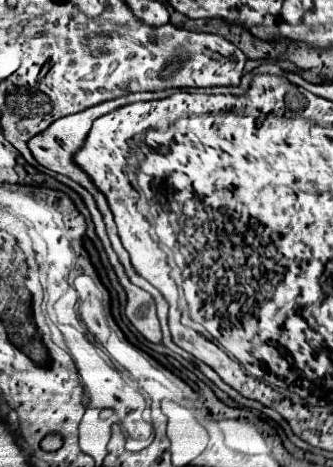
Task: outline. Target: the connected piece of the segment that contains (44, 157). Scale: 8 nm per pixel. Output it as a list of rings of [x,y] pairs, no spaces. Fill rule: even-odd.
[[[139,92],[139,94],[127,94],[127,96],[121,96],[121,98],[115,98],[115,100],[107,100],[107,102],[101,102],[101,104],[97,104],[97,106],[91,106],[91,108],[87,108],[87,110],[83,110],[83,112],[77,112],[77,114],[69,114],[69,116],[63,116],[63,118],[59,118],[57,122],[53,122],[53,126],[49,126],[47,130],[43,130],[41,134],[37,134],[31,142],[29,142],[29,148],[31,148],[31,152],[33,152],[33,156],[37,158],[37,162],[41,164],[41,166],[45,166],[45,168],[49,168],[49,170],[53,170],[53,172],[59,172],[59,174],[65,174],[65,176],[69,176],[71,180],[75,180],[75,182],[79,182],[81,186],[85,186],[93,196],[95,196],[95,200],[97,200],[97,206],[99,206],[99,210],[101,210],[101,214],[103,214],[103,220],[105,220],[105,226],[107,226],[107,234],[109,234],[109,240],[111,240],[111,246],[113,246],[113,250],[117,252],[117,256],[119,256],[119,260],[121,260],[121,264],[125,266],[125,270],[127,270],[127,276],[129,276],[129,280],[135,284],[135,286],[139,286],[139,288],[143,288],[143,290],[147,290],[149,294],[153,294],[155,292],[155,288],[149,284],[149,282],[145,282],[143,278],[139,278],[139,274],[133,270],[133,264],[129,262],[129,254],[127,254],[127,250],[123,248],[123,244],[119,244],[119,234],[117,234],[117,224],[113,222],[113,212],[109,210],[109,204],[105,202],[105,194],[101,194],[101,190],[97,190],[97,186],[93,186],[93,180],[73,162],[73,154],[77,154],[77,150],[81,150],[81,146],[85,144],[85,136],[89,134],[89,130],[91,130],[91,126],[93,126],[93,122],[99,118],[99,116],[105,116],[107,112],[111,112],[111,110],[117,110],[117,108],[121,108],[121,106],[127,106],[127,104],[133,104],[133,102],[141,102],[141,100],[155,100],[155,98],[161,98],[161,92]]]

